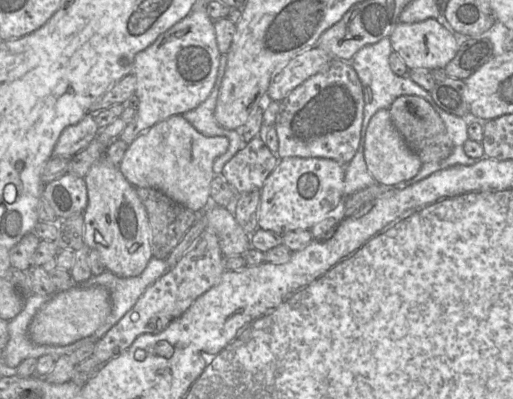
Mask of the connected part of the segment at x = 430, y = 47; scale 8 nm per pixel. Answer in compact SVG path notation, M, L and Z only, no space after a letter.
M433 18L410 24L399 22L388 38L392 50L399 54L409 70L444 69L459 49L453 34Z

